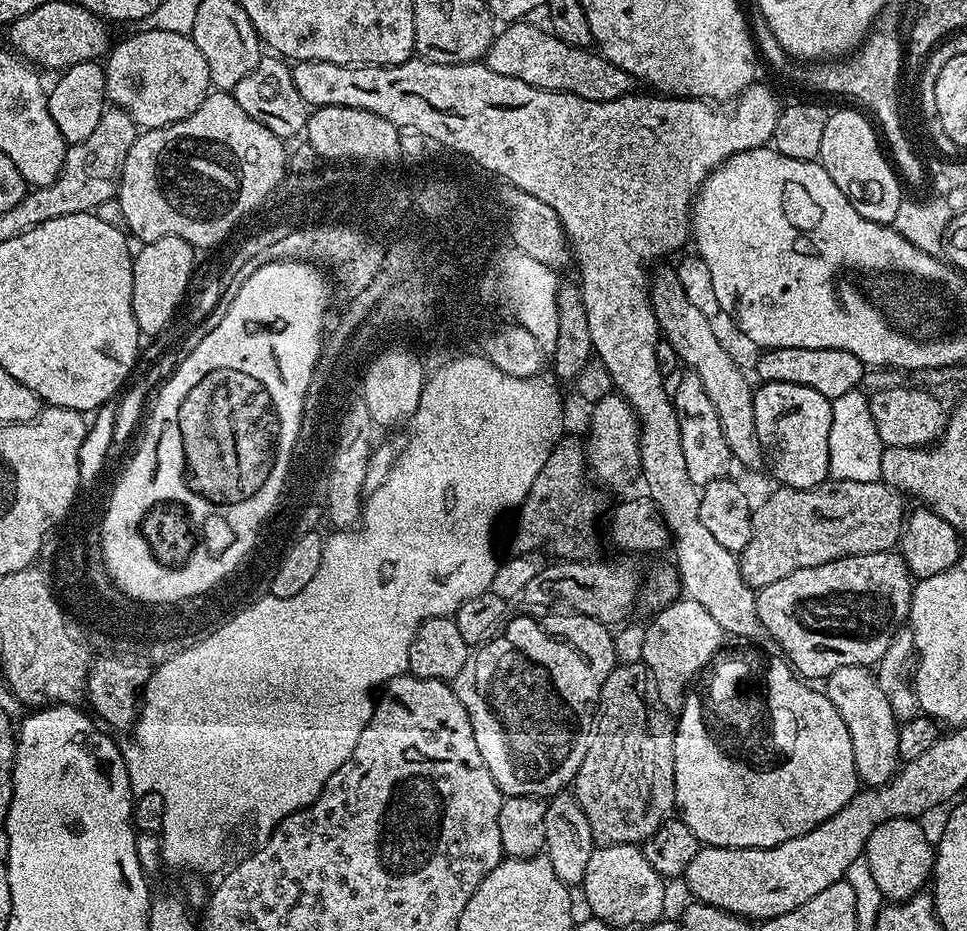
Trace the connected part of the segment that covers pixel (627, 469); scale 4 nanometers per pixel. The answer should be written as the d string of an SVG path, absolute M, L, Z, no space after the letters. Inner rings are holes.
M609 394L602 399L595 401L592 408L592 429L588 432L586 439L586 464L596 475L596 480L600 484L628 484L632 479L637 479L640 471L640 423L636 420L636 411L624 401L624 397L619 394Z

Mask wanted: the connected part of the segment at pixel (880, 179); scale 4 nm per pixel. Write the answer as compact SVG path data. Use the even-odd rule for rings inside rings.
M849 107L840 108L829 115L826 131L822 134L822 150L818 163L824 167L826 174L830 174L830 178L834 178L834 186L838 186L842 194L846 194L846 198L854 206L854 210L862 214L862 218L891 226L902 199L901 177L893 161L886 155L873 121L863 111Z

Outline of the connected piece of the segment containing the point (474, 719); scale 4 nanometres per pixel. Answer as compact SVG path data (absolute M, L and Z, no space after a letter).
M552 614L541 615L544 617L540 624L528 624L524 616L509 619L469 655L466 666L462 666L454 681L458 702L462 702L466 714L470 714L474 742L478 742L482 762L486 762L486 770L490 770L505 797L551 798L575 781L582 758L586 758L600 691L618 663L609 625L589 616L548 615Z

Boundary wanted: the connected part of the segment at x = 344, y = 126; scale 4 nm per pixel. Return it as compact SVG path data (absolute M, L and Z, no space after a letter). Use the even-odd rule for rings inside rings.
M346 106L317 108L309 115L306 129L306 143L319 149L325 156L353 155L379 160L401 159L400 129L394 122L374 114L370 110L358 110ZM308 136L308 137L307 137Z

